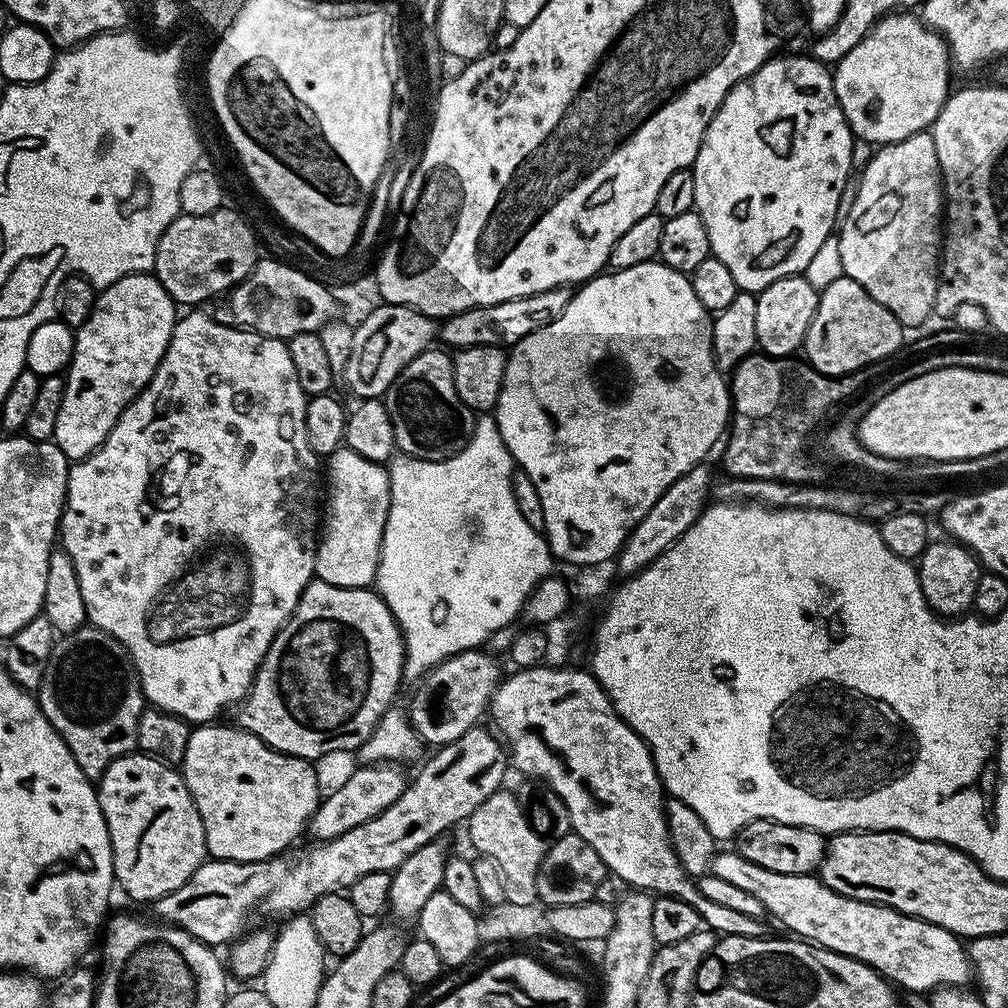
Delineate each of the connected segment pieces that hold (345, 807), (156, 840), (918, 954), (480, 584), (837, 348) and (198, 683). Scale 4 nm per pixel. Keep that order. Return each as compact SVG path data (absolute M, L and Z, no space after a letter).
M368 762L363 765L345 784L340 784L332 793L321 799L320 805L314 810L309 820L307 831L312 832L312 840L327 842L346 834L346 830L354 830L354 826L366 823L370 818L380 816L409 786L409 773L400 769L396 762Z
M133 750L102 773L96 788L112 843L115 883L132 900L161 900L178 889L206 859L202 818L179 767Z
M735 850L717 851L710 872L738 886L738 890L754 894L765 913L777 916L793 937L869 964L885 980L908 992L931 994L937 988L959 988L967 985L973 975L961 937L893 908L846 898L830 890L819 875L778 874L742 858Z
M484 414L477 419L470 442L457 456L451 456L448 460L419 460L413 456L400 454L387 465L387 469L390 478L390 510L384 531L384 544L380 547L380 565L376 571L374 588L394 614L396 625L400 627L400 633L404 636L404 676L420 678L434 665L441 664L454 653L481 647L497 630L509 627L514 622L512 620L515 617L517 619L523 611L524 603L533 589L541 580L553 573L556 562L549 550L547 539L539 532L539 529L530 526L530 522L526 522L522 514L518 514L518 506L514 502L512 489L514 461L502 438L495 415Z
M840 276L838 282L830 282L820 292L818 310L806 330L802 345L803 355L812 367L827 376L846 376L865 368L868 364L883 362L900 348L906 329L903 324L886 310L858 282L848 276Z
M188 310L179 317L176 325L172 327L172 337L164 351L164 357L156 367L152 375L152 381L141 390L140 395L129 404L128 409L120 415L118 422L110 430L110 434L104 439L103 444L83 462L76 462L68 469L68 499L64 505L64 513L60 515L58 540L62 550L70 554L70 562L74 562L74 570L78 574L78 586L82 586L82 598L86 602L88 611L88 624L94 628L106 630L132 656L132 664L140 676L140 688L144 691L144 699L153 708L161 708L175 716L181 716L193 726L210 724L217 719L216 716L223 708L239 705L252 691L252 679L260 669L260 663L264 655L270 650L274 638L283 626L292 617L292 611L298 606L300 596L304 593L304 587L314 578L316 571L316 545L318 543L318 525L322 520L322 464L310 450L310 442L306 438L306 406L309 397L304 395L302 386L298 386L298 373L294 370L294 362L290 362L290 350L283 340L275 340L269 336L263 336L251 330L241 330L227 323L219 324L212 316L200 312L204 310Z

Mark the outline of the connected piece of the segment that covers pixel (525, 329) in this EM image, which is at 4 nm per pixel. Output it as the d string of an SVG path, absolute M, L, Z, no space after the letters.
M568 286L551 288L545 292L530 294L522 298L510 298L506 302L455 312L453 316L447 317L439 325L439 343L441 345L449 344L449 346L444 346L452 350L470 346L494 346L505 350L511 349L512 345L517 344L522 338L534 334L534 330L554 322L554 318L558 318L562 314L562 310L566 310L566 306L572 301L572 293L573 289Z

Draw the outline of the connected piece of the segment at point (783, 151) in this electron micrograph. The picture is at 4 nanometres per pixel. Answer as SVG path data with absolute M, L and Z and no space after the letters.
M773 55L762 66L758 66L758 70L754 70L754 74L750 74L745 80L740 80L728 91L722 106L712 115L708 129L704 131L696 161L691 167L694 174L694 202L696 203L694 211L700 215L706 226L706 234L710 238L712 247L711 255L726 262L730 274L734 274L734 282L739 291L753 294L760 293L763 288L782 278L803 273L810 258L814 258L814 253L818 251L818 246L822 246L822 242L826 242L826 238L833 235L838 224L838 217L842 212L840 199L844 196L844 187L848 184L848 175L852 172L852 159L854 159L852 151L854 133L848 125L846 114L836 97L832 72L811 55L784 55Z

